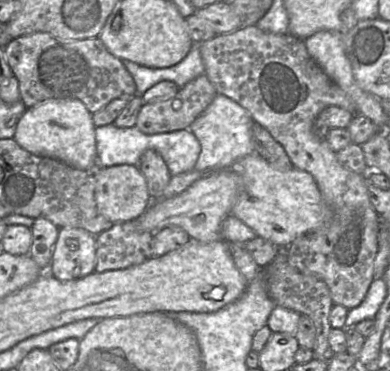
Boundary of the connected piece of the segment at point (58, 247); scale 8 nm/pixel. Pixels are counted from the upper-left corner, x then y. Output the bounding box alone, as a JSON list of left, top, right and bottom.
[45,228,96,281]

